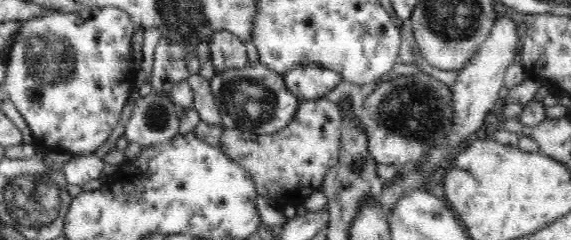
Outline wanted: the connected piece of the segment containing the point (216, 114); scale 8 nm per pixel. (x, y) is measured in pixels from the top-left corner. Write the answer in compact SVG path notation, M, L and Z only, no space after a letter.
M193 74L186 79L194 93L190 109L195 109L200 119L211 125L221 125L221 114L216 106L210 81L205 80L201 74Z

